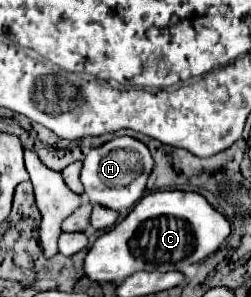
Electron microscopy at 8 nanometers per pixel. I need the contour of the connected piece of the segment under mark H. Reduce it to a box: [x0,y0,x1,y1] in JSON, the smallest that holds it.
[82,137,154,211]

